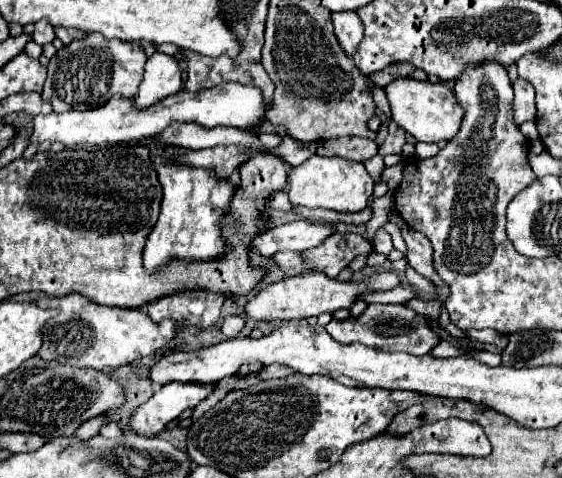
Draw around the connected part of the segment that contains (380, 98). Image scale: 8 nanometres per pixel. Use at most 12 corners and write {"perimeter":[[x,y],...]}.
{"perimeter":[[376,83],[370,85],[374,103],[386,115],[390,115],[384,89]]}

